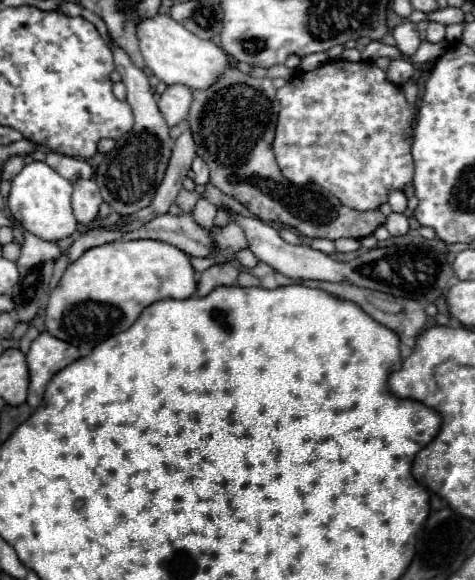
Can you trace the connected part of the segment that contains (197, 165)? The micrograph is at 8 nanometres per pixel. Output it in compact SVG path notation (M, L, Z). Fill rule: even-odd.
M194 157L192 161L192 171L194 171L194 183L208 183L208 165L202 161L202 157Z

